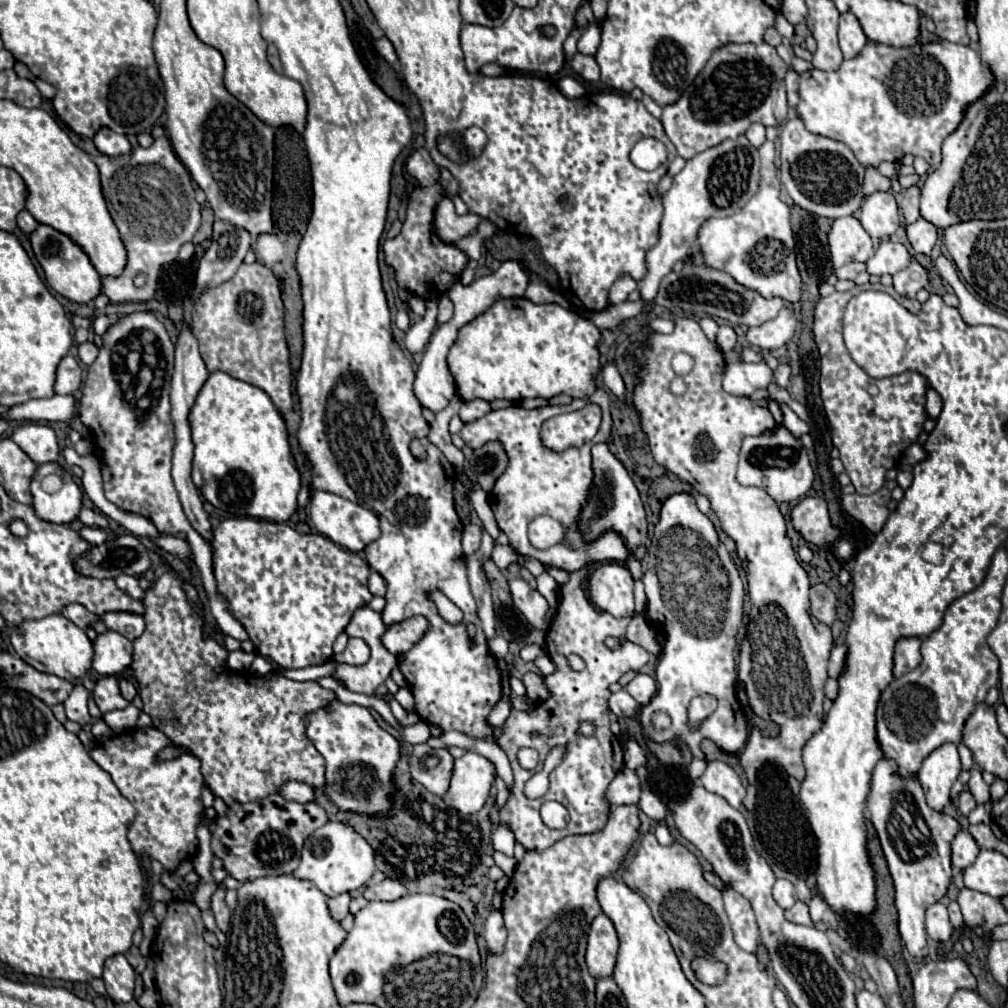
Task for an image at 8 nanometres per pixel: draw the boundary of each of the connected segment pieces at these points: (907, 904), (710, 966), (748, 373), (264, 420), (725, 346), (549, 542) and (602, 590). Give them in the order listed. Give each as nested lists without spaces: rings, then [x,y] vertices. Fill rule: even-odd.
[[[883,757],[875,765],[871,791],[867,799],[867,811],[869,811],[869,821],[873,823],[879,835],[879,841],[893,877],[895,907],[899,913],[899,935],[911,955],[925,957],[927,955],[927,935],[925,935],[925,923],[923,923],[925,909],[947,895],[947,889],[951,883],[951,841],[959,833],[961,825],[957,819],[953,819],[947,813],[935,813],[935,809],[931,809],[925,801],[925,793],[923,793],[923,787],[919,785],[917,775],[915,773],[901,775],[899,767],[889,757]]]
[[[697,959],[697,961],[693,961],[693,971],[707,985],[717,985],[725,979],[725,965],[723,963]]]
[[[735,363],[725,365],[723,389],[731,395],[751,395],[755,389],[767,387],[773,373],[767,363]]]
[[[215,371],[199,391],[189,421],[195,443],[193,483],[213,507],[275,523],[295,513],[301,475],[291,463],[285,421],[265,391]]]
[[[720,326],[716,336],[716,343],[723,352],[730,351],[734,349],[737,343],[737,335],[731,327]]]
[[[539,516],[529,524],[528,537],[534,547],[549,548],[563,541],[563,527],[550,517]]]
[[[601,563],[589,575],[589,599],[601,611],[611,613],[613,617],[633,617],[635,599],[633,599],[633,577],[629,569],[621,563]]]

